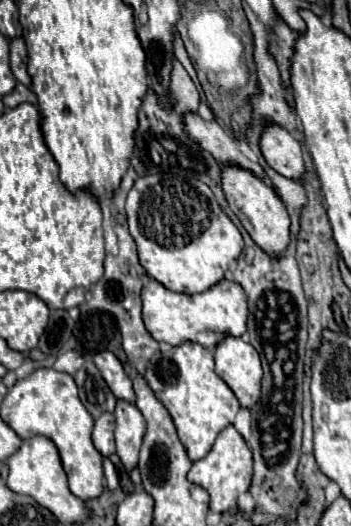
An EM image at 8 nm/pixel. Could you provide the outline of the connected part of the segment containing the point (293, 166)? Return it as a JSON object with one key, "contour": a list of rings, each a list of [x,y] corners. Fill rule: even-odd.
{"contour":[[[267,125],[261,137],[261,153],[269,167],[273,167],[279,175],[293,181],[301,181],[305,175],[303,147],[289,131],[277,125]]]}

